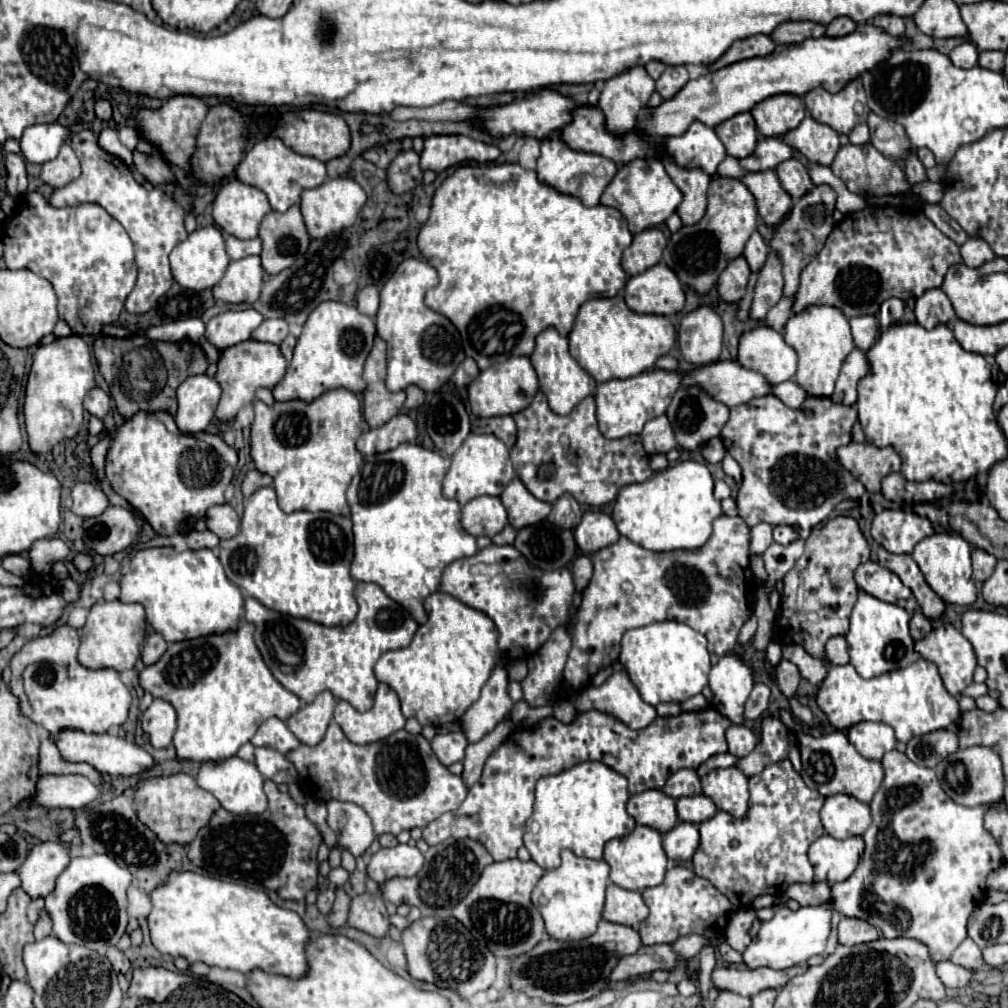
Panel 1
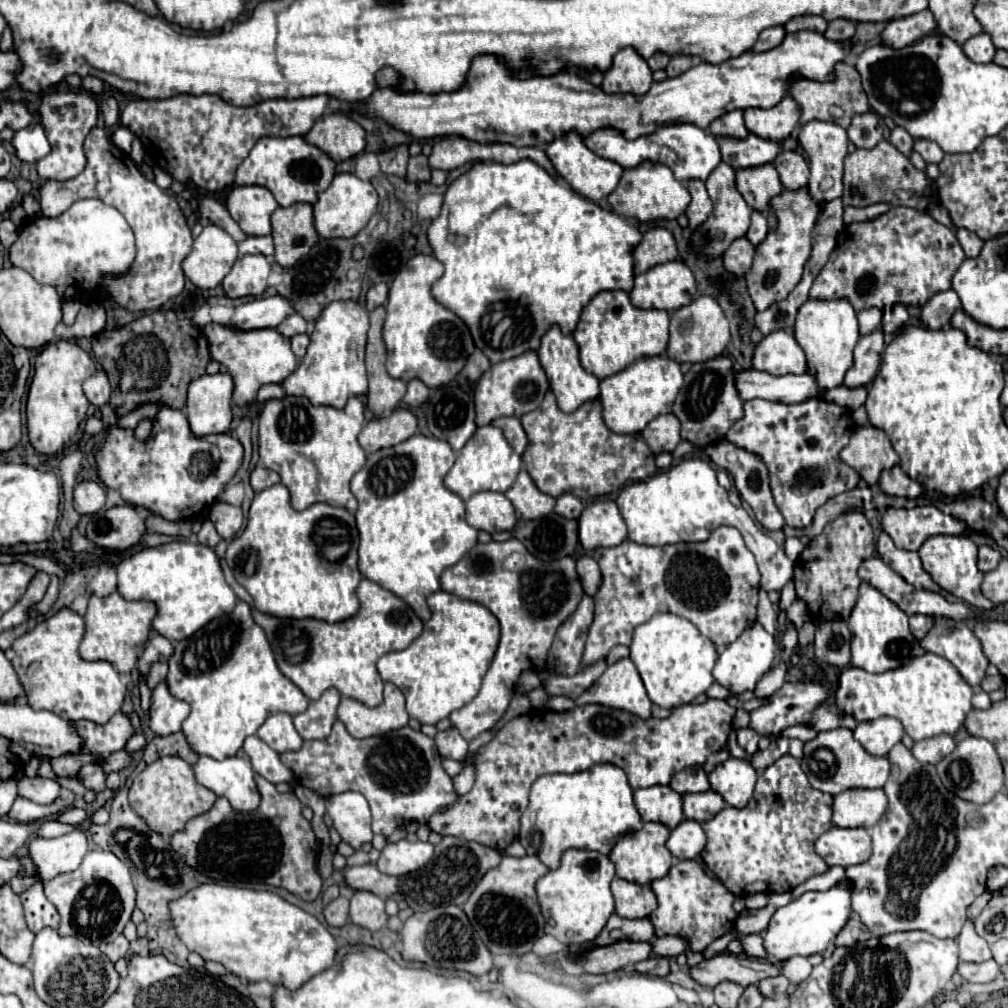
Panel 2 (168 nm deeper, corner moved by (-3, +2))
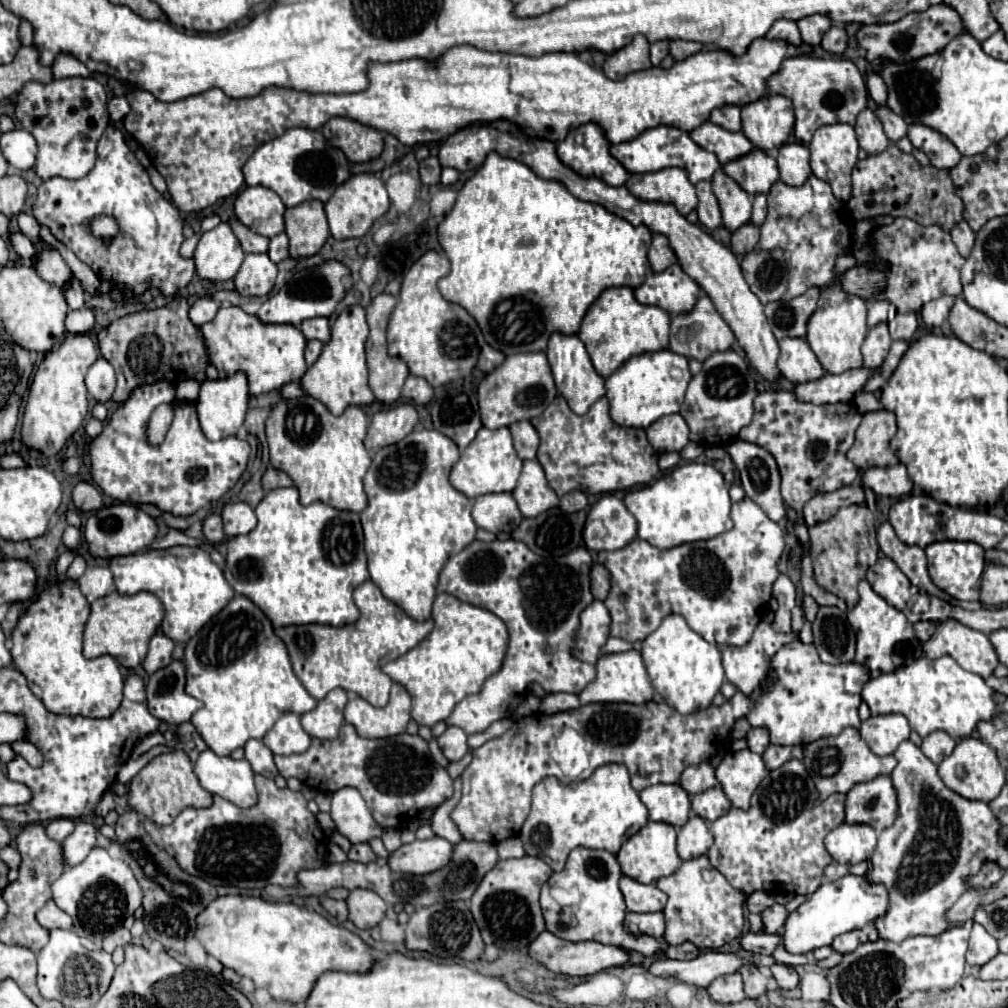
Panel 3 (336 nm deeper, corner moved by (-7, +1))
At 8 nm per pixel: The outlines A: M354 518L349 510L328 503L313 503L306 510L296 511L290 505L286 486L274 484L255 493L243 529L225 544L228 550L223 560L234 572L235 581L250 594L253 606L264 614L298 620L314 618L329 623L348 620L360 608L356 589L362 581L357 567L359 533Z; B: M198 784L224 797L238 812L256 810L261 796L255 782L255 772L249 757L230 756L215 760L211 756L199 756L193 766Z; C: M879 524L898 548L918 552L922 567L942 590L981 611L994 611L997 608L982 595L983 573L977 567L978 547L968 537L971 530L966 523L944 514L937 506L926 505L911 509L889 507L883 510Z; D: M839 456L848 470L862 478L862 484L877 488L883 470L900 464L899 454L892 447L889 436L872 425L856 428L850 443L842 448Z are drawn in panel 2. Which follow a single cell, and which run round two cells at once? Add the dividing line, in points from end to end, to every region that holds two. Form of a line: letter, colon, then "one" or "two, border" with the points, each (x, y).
A: one
B: one
C: two, border (967, 534), (937, 533), (930, 536), (917, 551)
D: one

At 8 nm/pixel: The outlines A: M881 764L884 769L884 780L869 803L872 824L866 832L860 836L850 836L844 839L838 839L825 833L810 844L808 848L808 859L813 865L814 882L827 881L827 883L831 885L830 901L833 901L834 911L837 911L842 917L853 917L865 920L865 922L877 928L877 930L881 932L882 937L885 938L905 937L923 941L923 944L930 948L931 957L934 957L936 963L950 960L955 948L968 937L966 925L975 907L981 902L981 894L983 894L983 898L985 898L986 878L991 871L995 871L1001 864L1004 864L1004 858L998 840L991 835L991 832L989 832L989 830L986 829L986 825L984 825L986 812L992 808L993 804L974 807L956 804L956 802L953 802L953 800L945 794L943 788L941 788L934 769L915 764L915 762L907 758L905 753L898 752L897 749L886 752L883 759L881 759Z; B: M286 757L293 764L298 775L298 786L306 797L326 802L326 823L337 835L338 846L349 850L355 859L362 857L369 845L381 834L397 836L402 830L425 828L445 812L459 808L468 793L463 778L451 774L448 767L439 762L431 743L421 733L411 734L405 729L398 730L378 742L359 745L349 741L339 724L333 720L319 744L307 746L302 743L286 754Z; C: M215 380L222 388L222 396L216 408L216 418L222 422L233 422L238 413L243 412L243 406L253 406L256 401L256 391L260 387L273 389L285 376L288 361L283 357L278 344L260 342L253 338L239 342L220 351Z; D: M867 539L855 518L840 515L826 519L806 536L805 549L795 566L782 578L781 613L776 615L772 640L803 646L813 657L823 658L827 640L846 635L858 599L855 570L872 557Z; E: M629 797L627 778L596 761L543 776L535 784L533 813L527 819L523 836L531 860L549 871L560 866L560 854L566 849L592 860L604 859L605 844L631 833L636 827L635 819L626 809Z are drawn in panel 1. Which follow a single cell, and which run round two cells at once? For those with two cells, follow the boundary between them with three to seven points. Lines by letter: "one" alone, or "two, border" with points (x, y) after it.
A: two, border (862, 835), (864, 850), (857, 862), (857, 866), (845, 879), (835, 882), (831, 886)
B: two, border (326, 803), (330, 799), (340, 799), (356, 803), (371, 820), (372, 830), (377, 837)
C: one
D: one
E: one

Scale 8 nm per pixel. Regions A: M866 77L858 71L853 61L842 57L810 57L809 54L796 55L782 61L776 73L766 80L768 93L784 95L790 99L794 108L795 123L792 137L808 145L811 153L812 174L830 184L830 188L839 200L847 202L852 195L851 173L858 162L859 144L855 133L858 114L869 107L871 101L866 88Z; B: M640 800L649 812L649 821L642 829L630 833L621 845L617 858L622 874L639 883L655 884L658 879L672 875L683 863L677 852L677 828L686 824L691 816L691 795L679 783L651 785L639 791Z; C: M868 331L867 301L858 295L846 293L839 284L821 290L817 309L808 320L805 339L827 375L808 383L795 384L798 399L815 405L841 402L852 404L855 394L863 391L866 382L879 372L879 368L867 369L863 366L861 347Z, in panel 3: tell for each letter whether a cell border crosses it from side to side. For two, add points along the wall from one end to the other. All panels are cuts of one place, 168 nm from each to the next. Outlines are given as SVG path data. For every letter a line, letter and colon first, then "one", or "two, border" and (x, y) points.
A: two, border (854, 126), (847, 122), (832, 122), (822, 125), (813, 133), (807, 144)
B: two, border (649, 820), (661, 820), (677, 827)
C: two, border (862, 366), (838, 373), (827, 373)

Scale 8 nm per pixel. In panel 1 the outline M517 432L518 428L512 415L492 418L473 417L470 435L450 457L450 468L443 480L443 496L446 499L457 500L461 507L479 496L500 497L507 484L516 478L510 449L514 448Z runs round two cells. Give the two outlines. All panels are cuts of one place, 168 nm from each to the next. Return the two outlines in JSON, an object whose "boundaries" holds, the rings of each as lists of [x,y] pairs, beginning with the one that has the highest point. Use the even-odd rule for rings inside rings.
{"boundaries":[[[[512,415],[494,416],[492,418],[473,417],[471,431],[474,434],[492,434],[507,445],[508,449],[514,448],[517,440],[518,428]]],[[[471,431],[450,460],[449,471],[443,480],[442,494],[446,499],[457,500],[461,507],[479,496],[500,497],[507,484],[516,478],[510,449],[492,434],[474,434]]]]}

